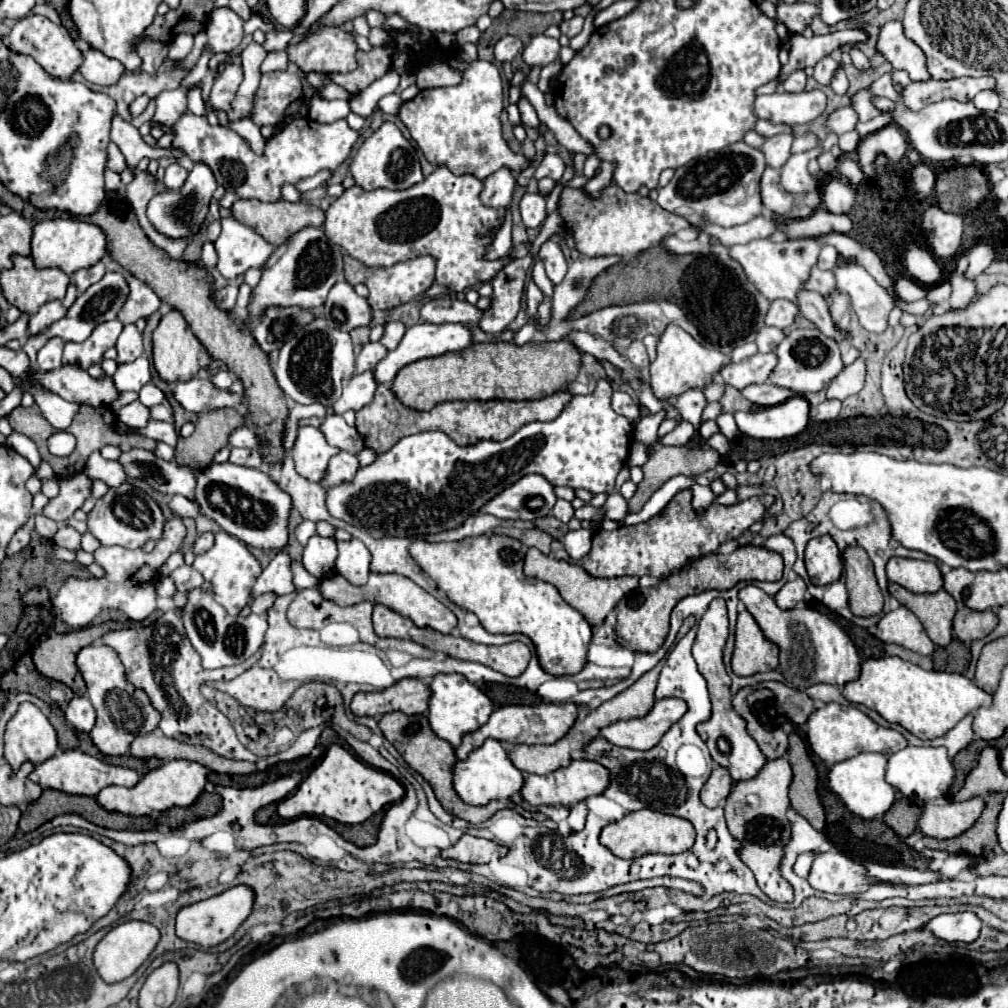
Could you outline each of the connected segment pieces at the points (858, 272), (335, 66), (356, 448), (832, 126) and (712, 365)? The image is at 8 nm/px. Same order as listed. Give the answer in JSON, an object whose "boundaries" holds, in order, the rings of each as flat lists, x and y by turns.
{"boundaries":[[[843,263,841,267,835,267,835,277,837,293,849,293,859,323,867,331,883,333,887,329,889,313,895,307,895,297,859,265]],[[325,27,305,41,287,49,289,59,303,71,349,73,357,67,357,43,351,33,339,27]],[[331,415,323,419,319,429,325,433,327,441,333,447,339,447,353,455,359,455,365,449,365,435,361,435,357,427,349,427,341,415]],[[841,107,829,113,826,124,833,133,841,135,843,131,855,129,855,121,857,121,857,113,851,107]],[[667,325,657,345,657,359,651,363,651,389,659,401,667,401,689,389,705,389,713,381,713,377,729,363,729,355,705,349,681,327]]]}

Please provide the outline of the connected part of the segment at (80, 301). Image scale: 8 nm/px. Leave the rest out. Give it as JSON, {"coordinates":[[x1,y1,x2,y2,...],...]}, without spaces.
{"coordinates":[[107,271,99,283,91,285,83,295,77,297,77,301,71,305,71,309,67,311,67,315,63,319,55,321,45,333,33,335,33,337,29,337,25,341,23,351,27,353,31,365,35,365,37,351,45,345,47,339,59,335,59,337,63,337,63,341,85,341,99,323,105,323,105,321,111,321,111,319,117,317,117,313,121,311,127,297,129,297,129,285,125,281,125,271]]}

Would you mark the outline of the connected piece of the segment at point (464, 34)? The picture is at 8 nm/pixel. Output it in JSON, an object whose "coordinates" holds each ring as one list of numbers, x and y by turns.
{"coordinates":[[473,25,465,27,465,29,461,29,461,31,457,33,457,39,459,39,459,43,461,43,461,45,463,45,463,43,467,43,467,41,475,43,475,41,479,39,479,35,481,35,481,31]]}

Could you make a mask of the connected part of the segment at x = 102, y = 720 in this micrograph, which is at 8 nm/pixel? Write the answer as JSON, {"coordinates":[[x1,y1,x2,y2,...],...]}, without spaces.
{"coordinates":[[93,643,83,647,77,655,77,667,85,679,89,699,97,711,97,721,89,735,101,753,125,755,137,735,147,735,159,727,161,713,151,705,151,699,145,695,145,691,133,687,125,679,125,665,109,645]]}

